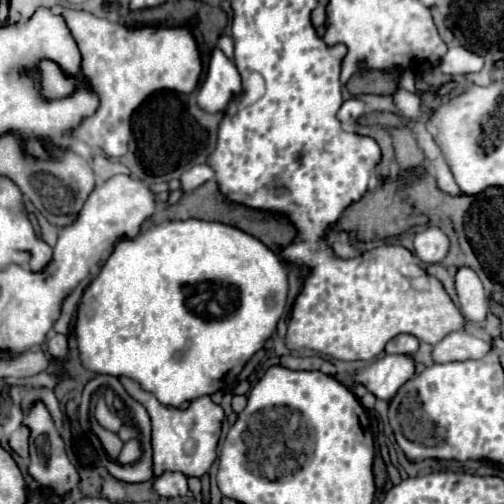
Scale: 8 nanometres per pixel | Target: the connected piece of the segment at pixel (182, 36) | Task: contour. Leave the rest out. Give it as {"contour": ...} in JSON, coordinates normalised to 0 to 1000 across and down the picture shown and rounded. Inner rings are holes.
{"contour":[[[125,12],[101,16],[105,28],[129,36],[133,56],[141,60],[157,103],[161,135],[153,151],[133,151],[113,123],[77,119],[73,139],[81,151],[81,194],[117,198],[141,190],[157,171],[173,167],[196,190],[196,214],[165,234],[165,242],[141,262],[145,274],[165,278],[177,290],[200,294],[212,310],[236,313],[252,302],[252,282],[260,270],[256,234],[264,218],[308,179],[351,179],[383,183],[395,151],[395,99],[387,75],[371,52],[351,56],[248,56],[216,36],[196,36],[161,20],[133,20]]]}

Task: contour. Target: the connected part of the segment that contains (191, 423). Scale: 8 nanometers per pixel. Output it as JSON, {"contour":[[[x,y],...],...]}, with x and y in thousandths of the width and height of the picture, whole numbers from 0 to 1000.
{"contour":[[[236,750],[244,770],[256,786],[264,786],[276,802],[288,806],[288,813],[300,825],[300,885],[304,885],[304,944],[319,944],[331,933],[363,937],[367,944],[391,944],[399,948],[419,921],[431,909],[431,881],[438,869],[438,837],[446,829],[446,817],[435,802],[427,802],[415,786],[399,786],[383,794],[367,810],[343,810],[323,806],[300,778],[288,778],[276,770],[272,758],[256,750]]]}

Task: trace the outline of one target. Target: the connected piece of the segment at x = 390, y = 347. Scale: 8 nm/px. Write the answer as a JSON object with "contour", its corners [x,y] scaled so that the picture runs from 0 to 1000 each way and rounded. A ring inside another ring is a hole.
{"contour":[[[796,663],[796,667],[780,671],[780,675],[768,683],[764,698],[768,698],[768,702],[808,702],[808,706],[819,706],[819,702],[827,698],[827,690],[831,690],[831,675],[827,675],[823,667]]]}

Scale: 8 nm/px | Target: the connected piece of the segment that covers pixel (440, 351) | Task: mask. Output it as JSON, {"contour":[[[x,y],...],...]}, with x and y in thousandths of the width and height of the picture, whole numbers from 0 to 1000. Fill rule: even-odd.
{"contour":[[[907,655],[887,663],[875,679],[867,679],[855,694],[855,710],[871,722],[883,718],[907,718],[907,714],[935,714],[954,710],[962,698],[970,698],[970,679],[958,671],[946,671],[931,659]]]}

